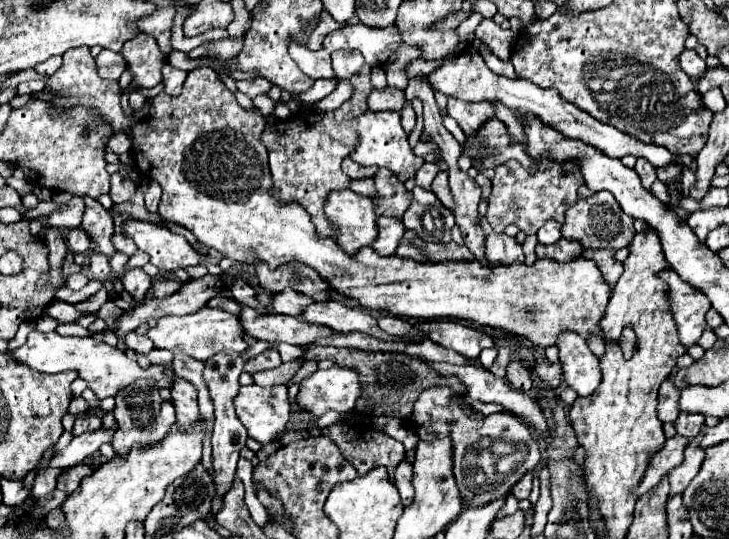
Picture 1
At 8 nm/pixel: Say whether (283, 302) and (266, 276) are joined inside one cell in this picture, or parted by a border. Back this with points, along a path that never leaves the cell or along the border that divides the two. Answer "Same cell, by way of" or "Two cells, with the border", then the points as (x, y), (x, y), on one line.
Two cells, with the border (275, 294), (290, 288), (298, 291), (298, 293), (313, 297), (315, 302)

